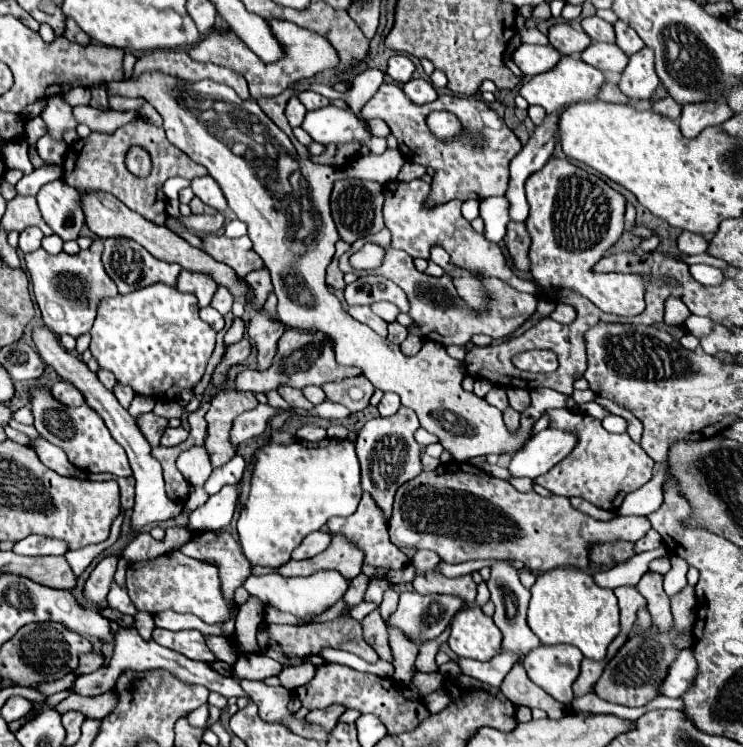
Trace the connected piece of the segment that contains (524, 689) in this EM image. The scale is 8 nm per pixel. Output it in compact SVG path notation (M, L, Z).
M515 663L513 669L507 673L507 677L503 679L501 691L515 705L527 705L527 707L543 709L549 715L549 719L561 719L565 715L565 705L559 703L557 699L553 699L541 687L537 687L527 677L527 671L519 663Z

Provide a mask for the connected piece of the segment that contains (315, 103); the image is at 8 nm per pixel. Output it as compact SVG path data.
M301 91L299 95L299 101L311 111L311 109L321 109L321 107L327 107L329 105L329 99L323 97L321 93L315 93L315 91Z

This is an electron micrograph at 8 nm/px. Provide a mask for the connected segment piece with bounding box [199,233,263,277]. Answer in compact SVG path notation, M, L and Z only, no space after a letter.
M209 233L209 235L199 235L205 243L205 251L221 261L227 263L239 277L245 277L249 271L261 269L263 259L253 251L251 239L247 235L239 239L229 239L223 233Z

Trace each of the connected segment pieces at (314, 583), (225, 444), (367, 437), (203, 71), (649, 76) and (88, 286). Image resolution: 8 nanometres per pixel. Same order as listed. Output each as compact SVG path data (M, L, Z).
M315 571L307 577L281 577L277 573L269 575L249 575L243 587L259 597L265 605L273 605L279 611L291 613L295 617L307 617L307 615L321 615L329 607L333 607L347 591L347 581L339 571Z
M221 389L213 395L211 407L205 415L207 421L207 441L205 449L209 453L213 467L223 467L235 457L235 447L231 443L233 421L259 405L253 393L239 393L235 389Z
M401 407L391 417L377 417L367 421L357 435L355 447L357 447L357 457L361 461L361 485L365 491L373 495L379 507L387 513L387 519L391 515L395 489L421 473L421 459L419 459L421 447L413 439L413 433L417 429L419 429L419 419L415 411Z
M183 49L155 51L155 53L147 53L147 55L139 57L137 63L135 63L131 79L137 79L145 71L161 71L165 75L173 75L173 77L183 79L187 83L195 83L195 81L201 81L201 79L211 79L211 81L233 87L239 93L241 99L249 99L247 81L241 75L237 75L231 69L213 65L213 63L197 63Z
M643 47L635 55L629 57L629 65L621 73L617 83L619 91L631 99L633 105L647 101L653 97L659 85L659 77L653 67L653 53L649 47Z
M95 239L89 249L79 251L77 255L67 255L65 251L61 251L59 255L49 255L45 249L37 249L35 253L25 255L25 265L31 275L37 305L43 313L45 325L53 333L57 335L67 333L71 337L89 333L99 303L105 297L119 295L111 277L103 269L101 253L103 253L103 239Z

